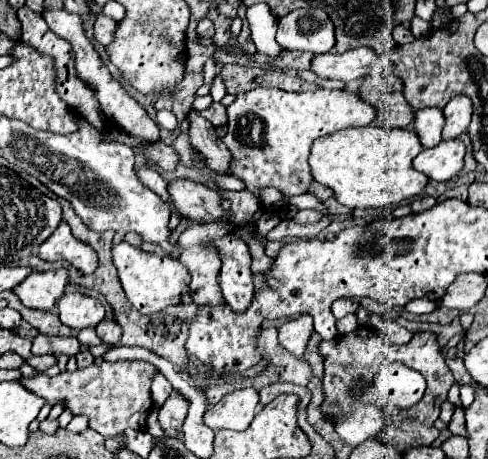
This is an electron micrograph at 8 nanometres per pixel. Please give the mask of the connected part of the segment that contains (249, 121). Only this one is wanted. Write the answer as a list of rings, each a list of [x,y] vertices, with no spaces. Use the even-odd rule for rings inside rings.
[[[258,87],[248,93],[236,95],[236,101],[228,107],[228,133],[222,137],[226,147],[232,151],[234,157],[234,169],[232,175],[242,179],[246,183],[246,189],[254,195],[262,187],[276,187],[284,195],[302,195],[308,191],[312,177],[310,177],[310,165],[308,155],[310,147],[318,137],[330,135],[332,131],[342,131],[348,127],[364,127],[370,125],[376,119],[376,109],[364,101],[358,101],[358,97],[350,91],[338,91],[338,89],[316,89],[306,93],[288,93],[280,89],[270,87]]]

